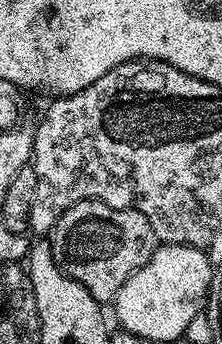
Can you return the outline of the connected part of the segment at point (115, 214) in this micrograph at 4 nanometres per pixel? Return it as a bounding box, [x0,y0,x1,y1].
[51,200,159,304]

